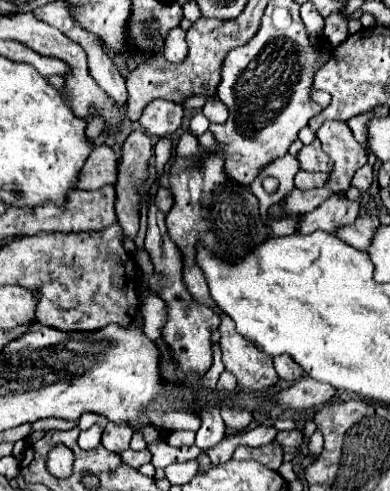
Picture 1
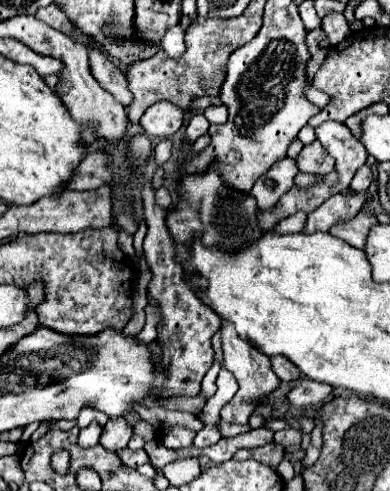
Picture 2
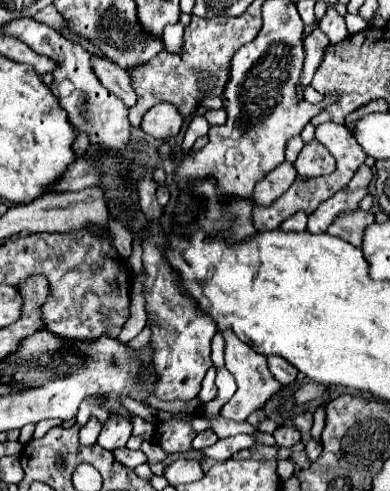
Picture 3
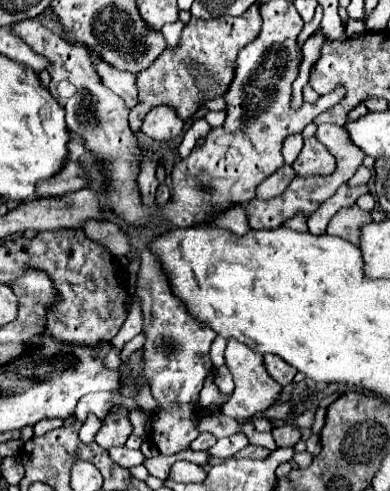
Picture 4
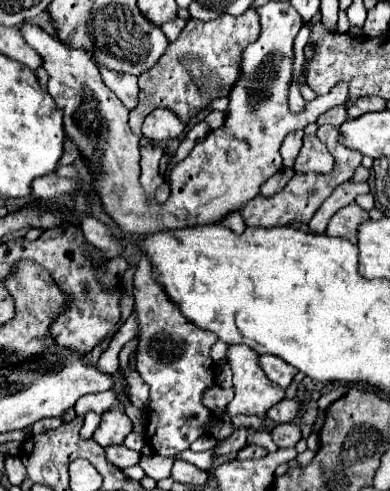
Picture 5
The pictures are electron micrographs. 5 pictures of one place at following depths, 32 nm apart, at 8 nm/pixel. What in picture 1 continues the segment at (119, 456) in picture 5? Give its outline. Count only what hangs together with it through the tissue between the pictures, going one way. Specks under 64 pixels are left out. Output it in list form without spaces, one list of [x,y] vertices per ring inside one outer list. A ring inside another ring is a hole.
[[[124,450],[124,452],[120,452],[120,456],[132,468],[140,468],[142,464],[146,464],[146,462],[152,460],[150,450],[140,450],[140,452],[136,452],[136,450]]]

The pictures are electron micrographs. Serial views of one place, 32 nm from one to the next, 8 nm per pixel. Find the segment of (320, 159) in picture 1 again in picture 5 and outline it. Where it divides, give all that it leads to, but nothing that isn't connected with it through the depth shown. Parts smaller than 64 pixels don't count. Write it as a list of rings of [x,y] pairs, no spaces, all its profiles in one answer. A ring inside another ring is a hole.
[[[312,134],[304,136],[302,150],[294,162],[294,170],[299,173],[316,172],[328,174],[334,168],[334,160],[326,146]]]

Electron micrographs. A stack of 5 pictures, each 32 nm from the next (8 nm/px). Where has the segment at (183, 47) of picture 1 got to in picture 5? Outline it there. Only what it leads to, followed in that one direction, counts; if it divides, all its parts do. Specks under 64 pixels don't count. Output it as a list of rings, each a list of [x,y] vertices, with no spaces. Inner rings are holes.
[[[176,18],[176,20],[172,20],[172,22],[166,22],[166,24],[162,26],[162,32],[166,34],[168,42],[174,42],[174,40],[180,36],[180,32],[182,32],[184,24],[186,24],[186,20],[182,20],[182,18]]]

